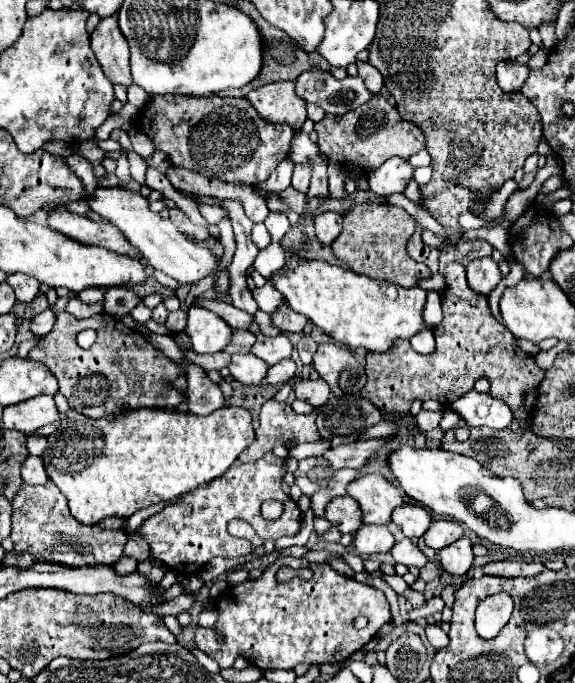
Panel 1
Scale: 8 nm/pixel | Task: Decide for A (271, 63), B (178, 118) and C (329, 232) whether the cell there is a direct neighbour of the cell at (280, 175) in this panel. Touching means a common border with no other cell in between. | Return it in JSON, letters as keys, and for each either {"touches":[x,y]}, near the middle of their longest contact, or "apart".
{"A":"apart","B":{"touches":[272,171]},"C":"apart"}

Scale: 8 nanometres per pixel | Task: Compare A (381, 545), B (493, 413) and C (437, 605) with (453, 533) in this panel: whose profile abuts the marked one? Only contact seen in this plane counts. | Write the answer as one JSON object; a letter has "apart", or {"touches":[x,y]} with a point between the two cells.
{"A":"apart","B":"apart","C":"apart"}

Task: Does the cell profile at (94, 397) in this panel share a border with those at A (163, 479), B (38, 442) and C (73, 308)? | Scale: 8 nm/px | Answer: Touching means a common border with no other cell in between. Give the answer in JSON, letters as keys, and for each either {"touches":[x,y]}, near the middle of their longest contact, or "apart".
{"A":{"touches":[120,412]},"B":"apart","C":{"touches":[81,319]}}

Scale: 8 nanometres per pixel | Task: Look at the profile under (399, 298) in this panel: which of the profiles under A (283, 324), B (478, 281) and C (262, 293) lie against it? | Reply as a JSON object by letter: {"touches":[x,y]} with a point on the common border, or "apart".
{"A":{"touches":[296,311]},"B":"apart","C":{"touches":[277,289]}}

